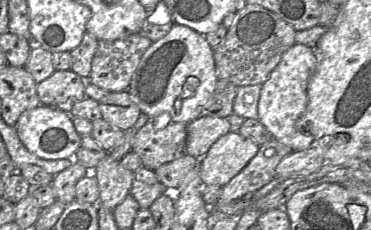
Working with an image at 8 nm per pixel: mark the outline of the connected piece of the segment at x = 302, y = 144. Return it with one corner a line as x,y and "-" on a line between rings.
295,43
282,55
268,79
261,85
258,103
258,120
271,133
273,139
294,151
303,151
311,147
313,137
299,132
296,128
298,118
306,110
307,86
317,66
313,49

